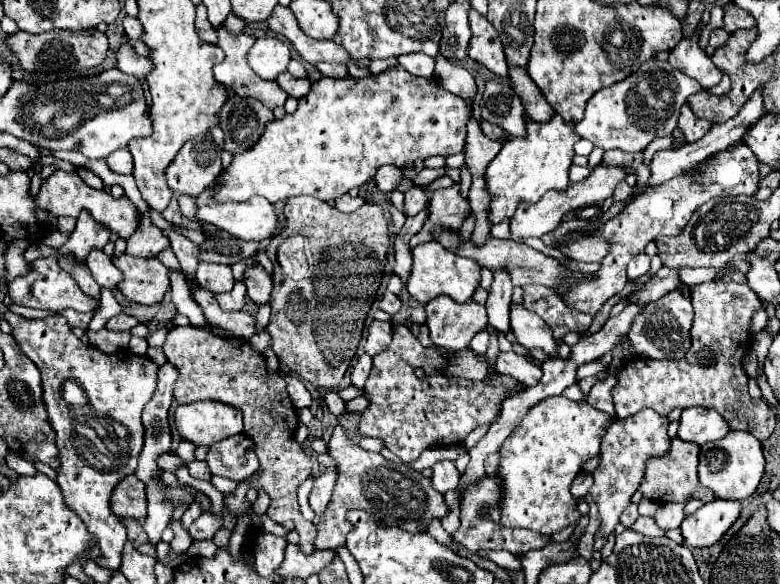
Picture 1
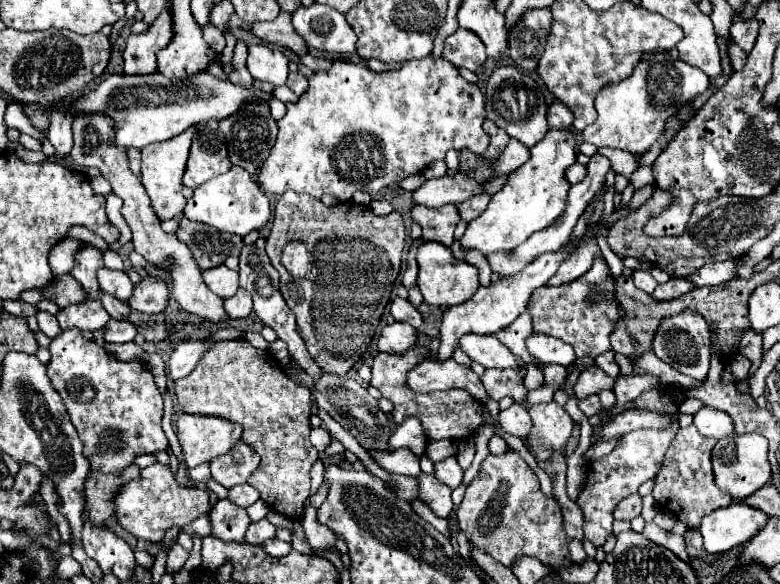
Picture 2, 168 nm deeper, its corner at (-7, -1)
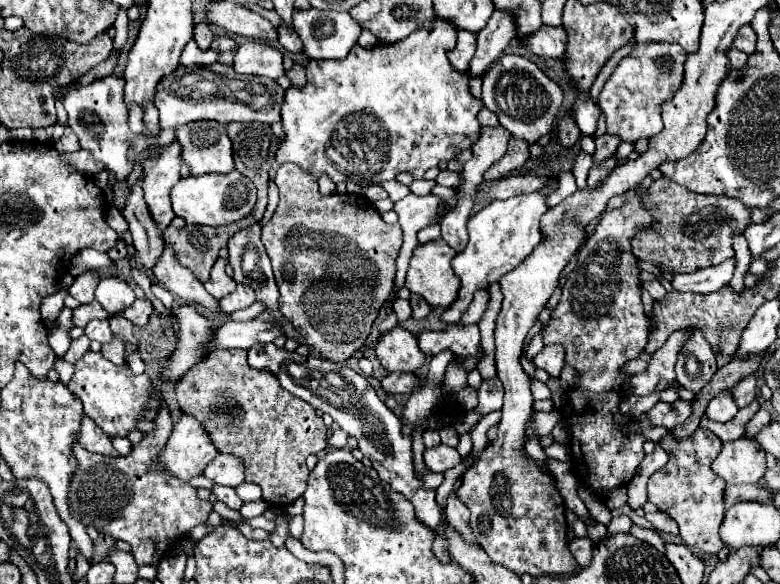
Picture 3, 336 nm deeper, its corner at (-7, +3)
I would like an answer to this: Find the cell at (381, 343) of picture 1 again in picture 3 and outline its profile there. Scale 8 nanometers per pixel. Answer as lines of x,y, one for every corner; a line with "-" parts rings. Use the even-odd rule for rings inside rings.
402,325
392,327
388,333
380,335
376,345
376,357
386,371
420,371
424,363
424,353
418,347
414,333

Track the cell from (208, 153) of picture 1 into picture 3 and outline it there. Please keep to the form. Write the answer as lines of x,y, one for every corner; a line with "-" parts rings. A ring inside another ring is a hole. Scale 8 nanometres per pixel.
194,121
176,131
176,139
182,145
182,159
190,167
194,177
202,173
228,173
234,169
232,143
226,135
226,127
218,121

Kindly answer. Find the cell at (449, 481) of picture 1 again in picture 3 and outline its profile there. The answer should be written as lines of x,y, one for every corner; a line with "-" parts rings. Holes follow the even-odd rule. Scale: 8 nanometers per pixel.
438,445
438,447
428,449
428,451
424,453
424,461
426,461
426,465
428,465
432,471
444,473
444,471
456,467
456,465
462,461
462,457
458,455
458,451
456,451
454,447

